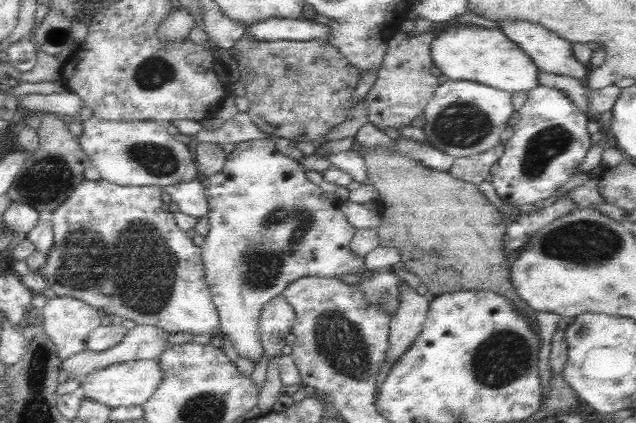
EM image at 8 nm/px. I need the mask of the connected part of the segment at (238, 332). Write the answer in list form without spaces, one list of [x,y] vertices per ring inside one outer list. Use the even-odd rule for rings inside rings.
[[[254,139],[247,140],[236,145],[236,149],[226,157],[224,168],[215,175],[204,178],[200,176],[200,181],[206,190],[206,198],[208,199],[208,215],[207,219],[210,225],[209,233],[204,237],[202,245],[202,260],[204,270],[206,271],[206,282],[210,290],[213,304],[216,306],[221,321],[221,334],[223,339],[227,339],[232,344],[235,353],[239,358],[245,358],[256,365],[264,355],[264,348],[261,342],[261,333],[259,330],[260,314],[263,307],[269,302],[284,294],[285,289],[295,281],[303,279],[303,277],[327,277],[339,278],[347,275],[364,275],[365,258],[356,257],[351,251],[350,243],[353,239],[356,227],[350,224],[346,215],[339,207],[333,192],[327,192],[319,188],[315,183],[308,180],[305,176],[305,169],[302,164],[285,155],[278,150],[273,140]]]

